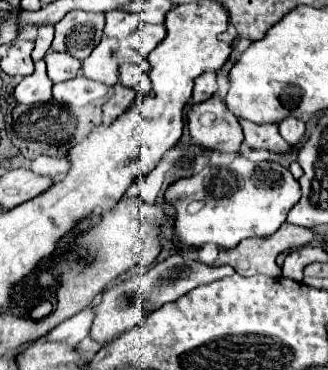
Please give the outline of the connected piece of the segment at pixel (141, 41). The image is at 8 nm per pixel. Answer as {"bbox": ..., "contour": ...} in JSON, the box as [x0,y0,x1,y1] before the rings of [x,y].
{"bbox":[129,24,165,58],"contour":[[[139,24],[139,28],[133,30],[129,36],[129,44],[135,52],[147,58],[151,50],[155,50],[163,38],[165,38],[163,24]]]}

